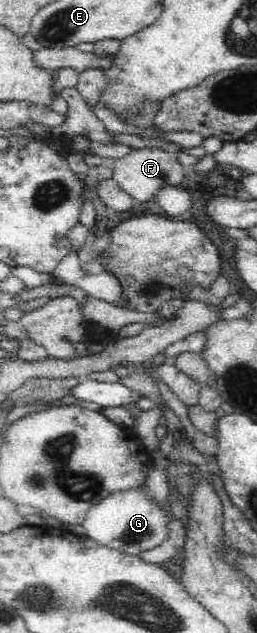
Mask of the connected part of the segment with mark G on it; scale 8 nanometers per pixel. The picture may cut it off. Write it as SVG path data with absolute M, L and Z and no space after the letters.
M133 489L107 496L91 506L82 525L86 536L99 545L135 556L164 541L168 533L166 528L168 517L159 506L153 505L149 499L137 493L137 489Z

